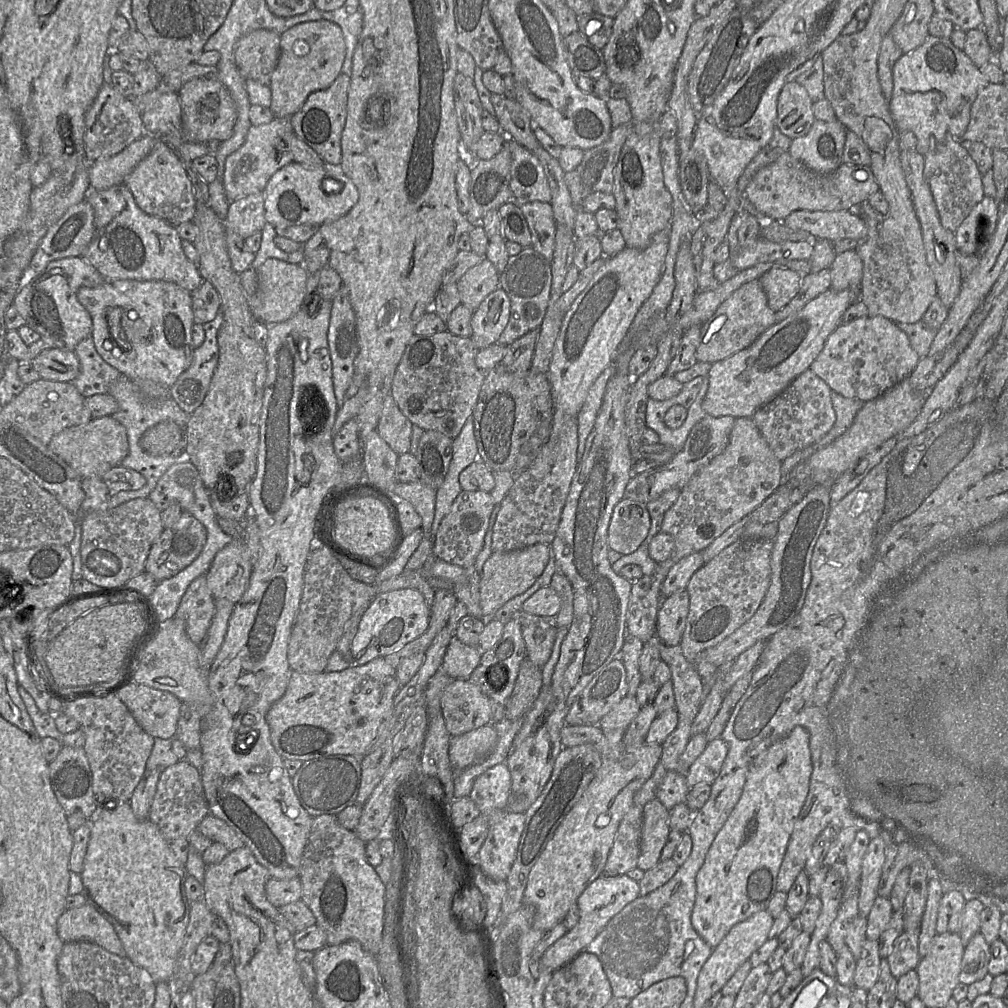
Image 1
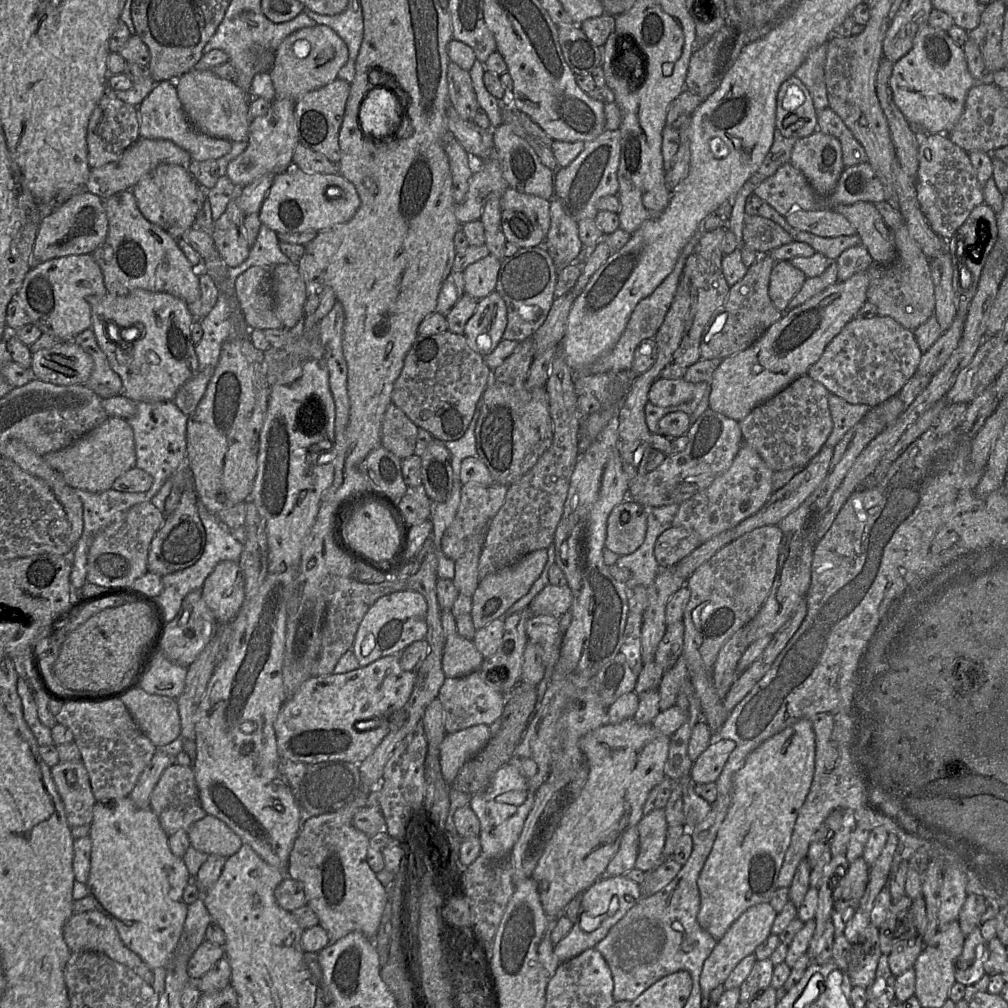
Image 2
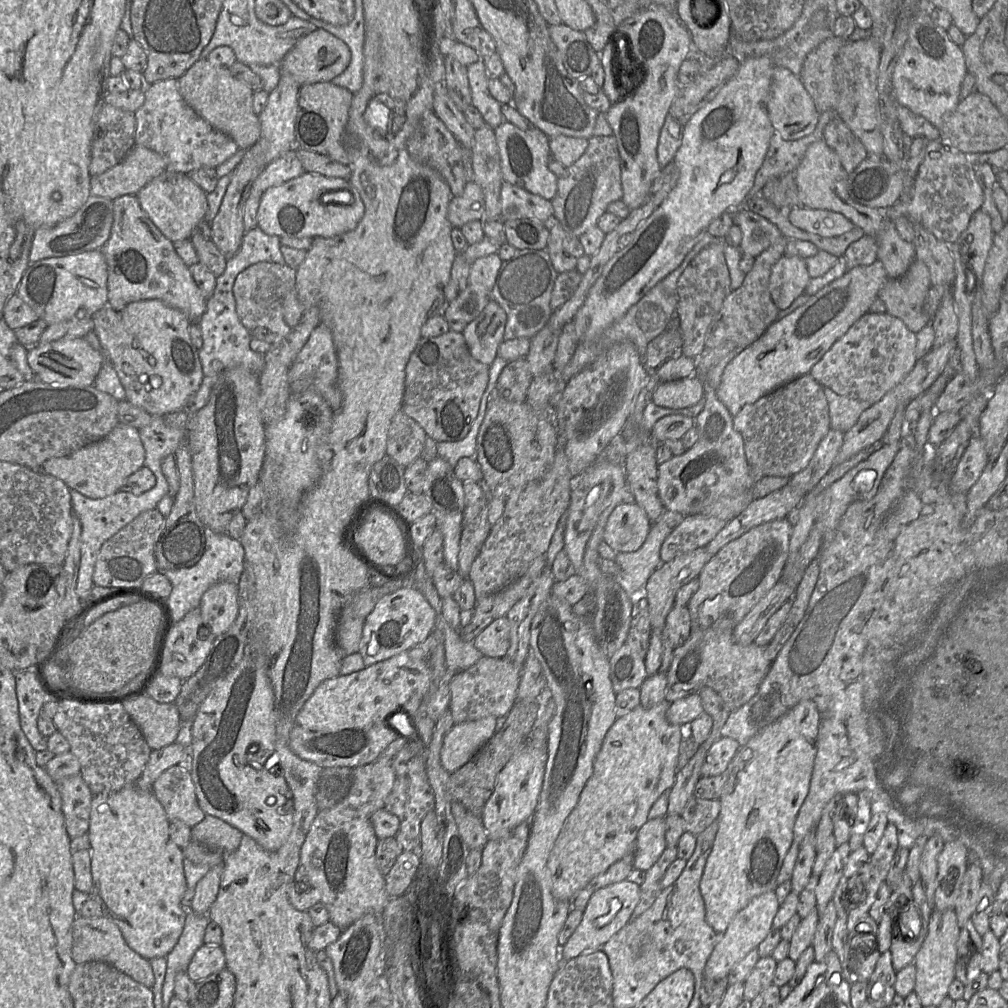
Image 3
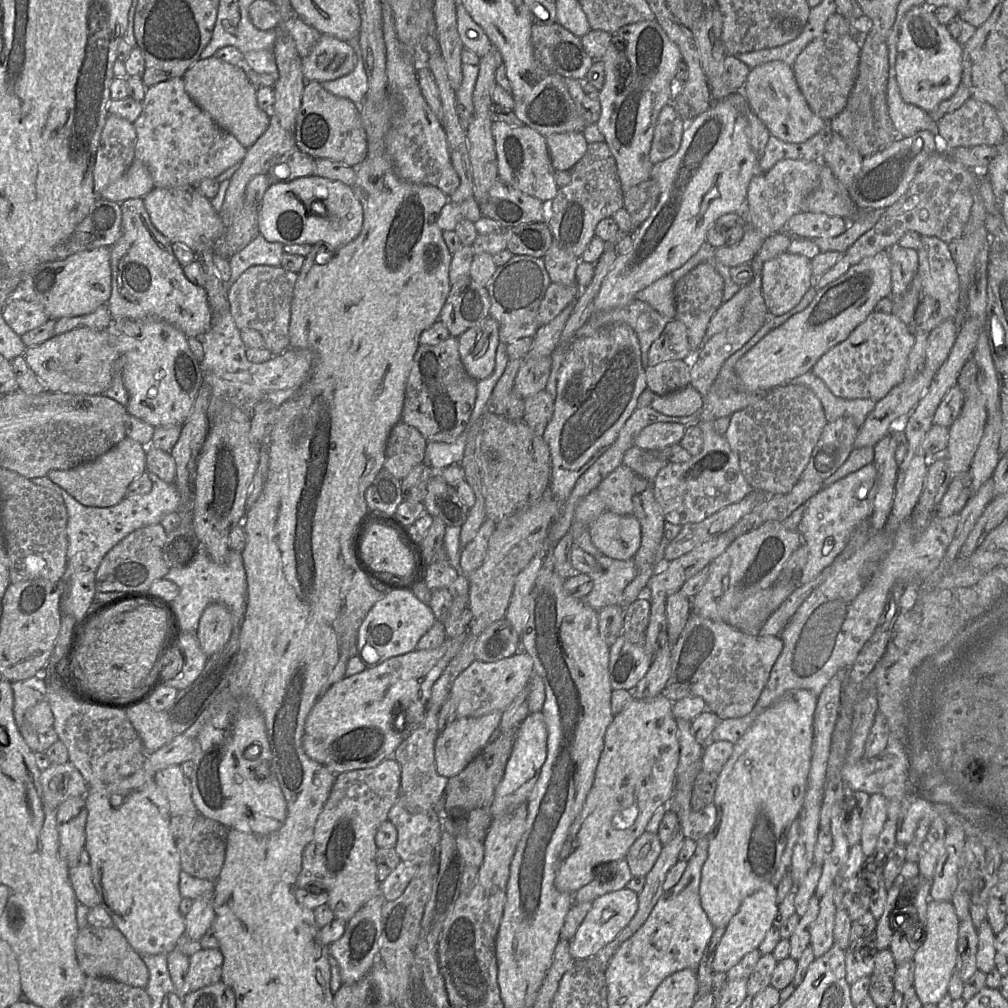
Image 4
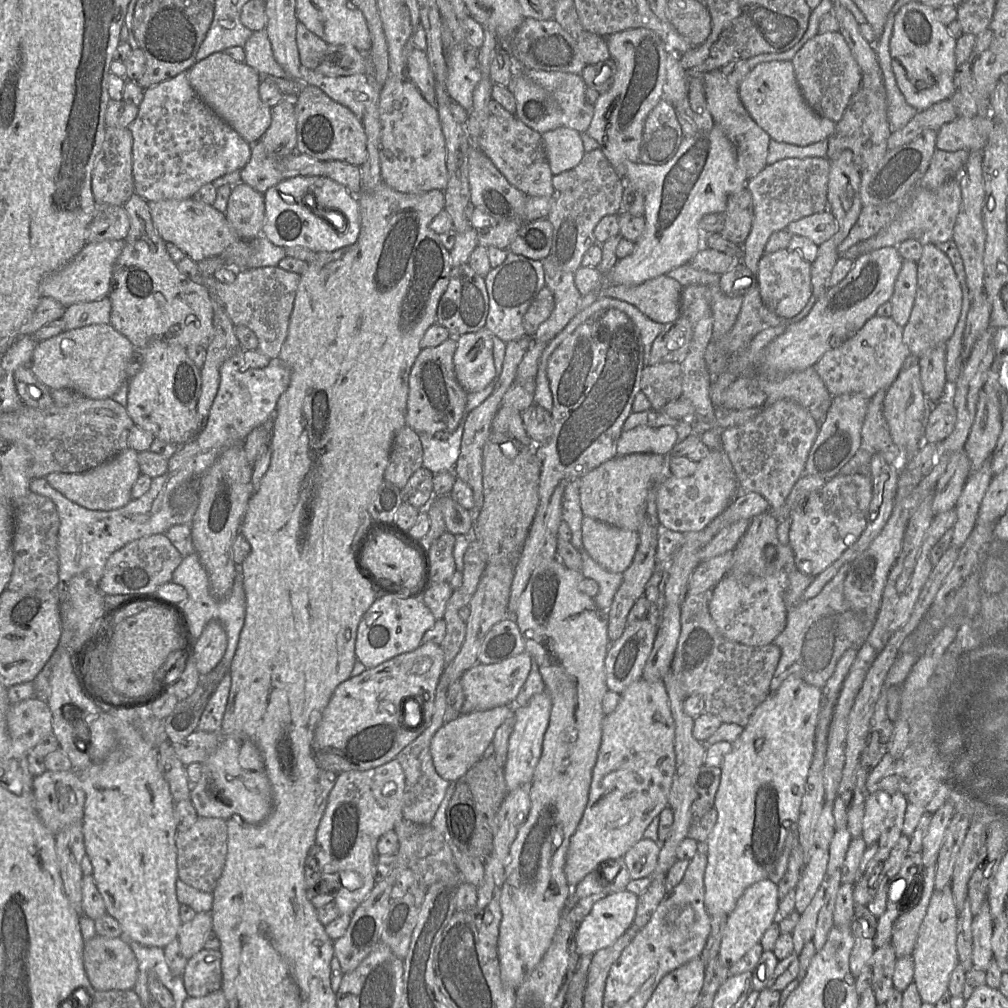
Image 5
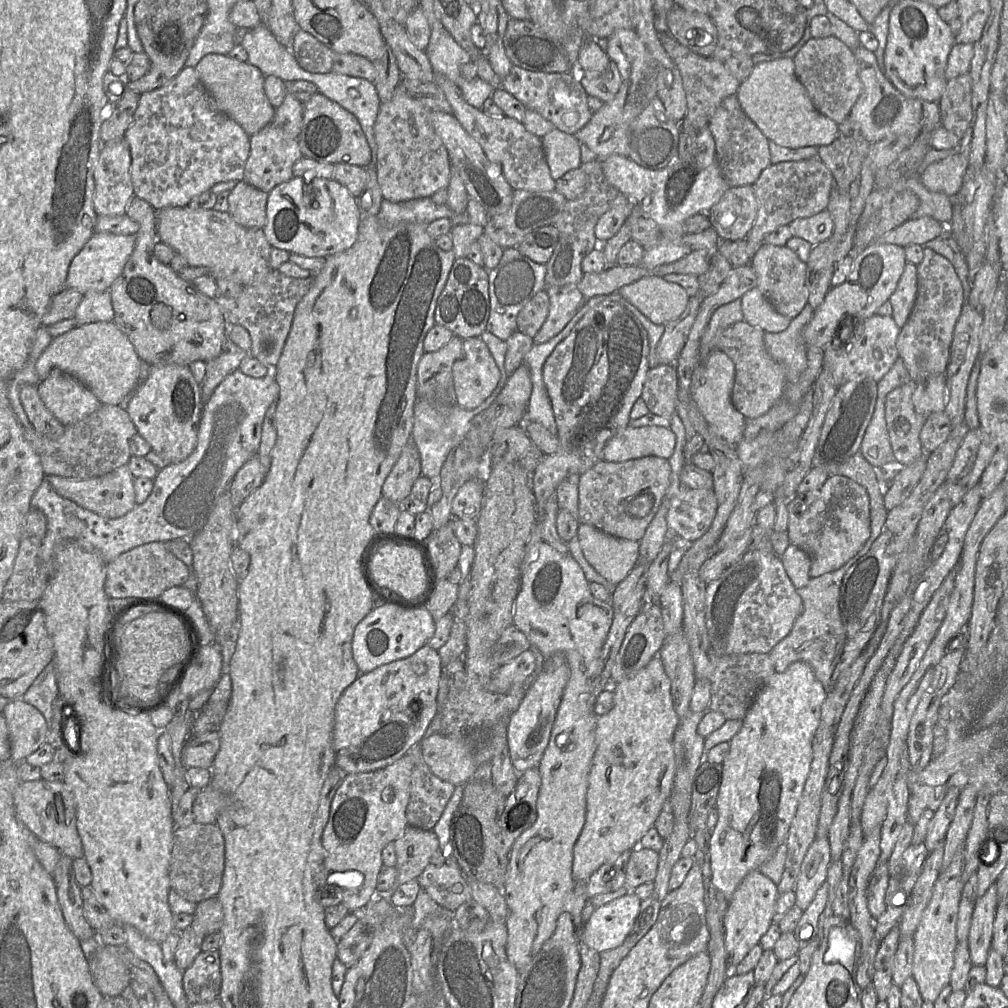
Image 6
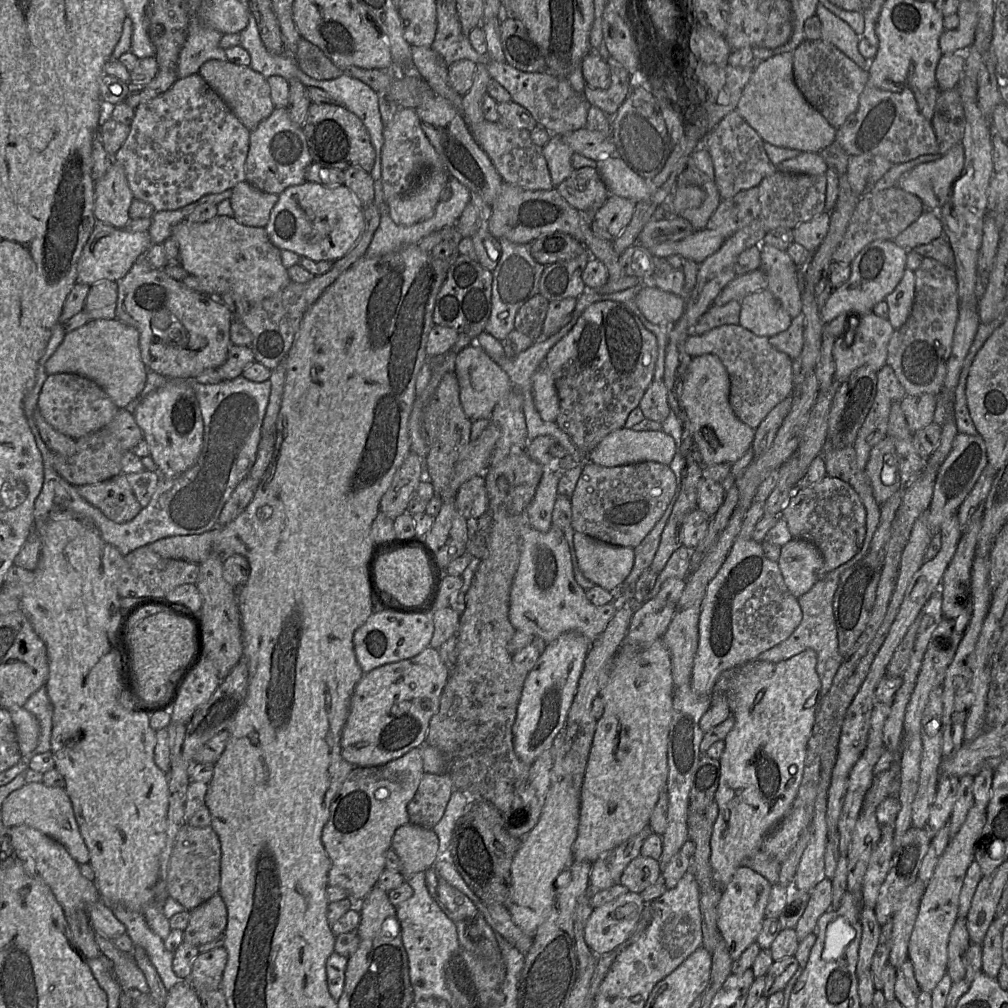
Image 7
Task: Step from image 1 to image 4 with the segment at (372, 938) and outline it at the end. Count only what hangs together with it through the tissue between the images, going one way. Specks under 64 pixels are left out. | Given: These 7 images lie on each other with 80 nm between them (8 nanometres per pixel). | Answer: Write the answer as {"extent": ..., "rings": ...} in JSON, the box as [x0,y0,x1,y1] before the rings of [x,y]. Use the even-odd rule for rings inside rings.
{"extent":[296,757,401,921],"rings":[[[394,757],[372,768],[337,774],[330,796],[318,816],[313,838],[304,849],[302,869],[296,882],[297,887],[307,889],[310,886],[326,891],[327,905],[336,919],[349,921],[380,891],[375,836],[380,825],[388,820],[388,813],[400,796],[400,788],[401,768]]]}

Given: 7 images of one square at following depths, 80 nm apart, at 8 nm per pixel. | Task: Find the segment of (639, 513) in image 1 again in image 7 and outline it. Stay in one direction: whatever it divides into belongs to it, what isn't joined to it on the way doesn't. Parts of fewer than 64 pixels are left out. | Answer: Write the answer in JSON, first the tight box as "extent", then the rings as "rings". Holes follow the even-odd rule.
{"extent":[574,532,634,592],"rings":[[[581,532],[574,533],[574,547],[583,575],[610,592],[618,590],[634,566],[632,547],[612,545]]]}

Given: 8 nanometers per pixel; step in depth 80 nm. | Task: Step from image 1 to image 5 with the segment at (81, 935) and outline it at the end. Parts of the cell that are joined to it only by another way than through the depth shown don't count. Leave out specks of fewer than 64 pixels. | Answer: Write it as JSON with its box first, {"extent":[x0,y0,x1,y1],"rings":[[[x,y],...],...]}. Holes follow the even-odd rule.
{"extent":[83,935,138,991],"rings":[[[96,935],[84,942],[83,962],[96,991],[132,990],[138,977],[138,961],[125,937]]]}

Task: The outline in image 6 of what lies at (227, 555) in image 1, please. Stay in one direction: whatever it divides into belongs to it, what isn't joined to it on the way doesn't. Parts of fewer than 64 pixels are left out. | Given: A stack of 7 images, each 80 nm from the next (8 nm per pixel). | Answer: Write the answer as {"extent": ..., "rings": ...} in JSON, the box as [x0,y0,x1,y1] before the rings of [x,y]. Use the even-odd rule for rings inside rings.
{"extent":[181,643,222,698],"rings":[[[216,643],[200,645],[181,687],[181,693],[188,698],[199,692],[213,689],[222,674],[222,655]]]}

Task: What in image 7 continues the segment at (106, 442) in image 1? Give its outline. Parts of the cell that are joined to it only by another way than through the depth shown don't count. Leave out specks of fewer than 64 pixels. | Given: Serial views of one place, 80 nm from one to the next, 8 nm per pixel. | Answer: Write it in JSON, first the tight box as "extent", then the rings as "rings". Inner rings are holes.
{"extent":[77,473,142,523],"rings":[[[124,473],[103,482],[79,485],[77,491],[116,523],[131,521],[142,510]]]}

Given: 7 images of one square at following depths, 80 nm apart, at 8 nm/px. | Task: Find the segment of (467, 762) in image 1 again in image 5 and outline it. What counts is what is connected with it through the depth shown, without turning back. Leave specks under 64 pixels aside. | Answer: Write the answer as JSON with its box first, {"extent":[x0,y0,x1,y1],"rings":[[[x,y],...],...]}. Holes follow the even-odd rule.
{"extent":[430,705,513,782],"rings":[[[513,705],[499,706],[484,711],[475,711],[459,715],[453,721],[444,723],[434,734],[430,743],[430,752],[436,772],[449,782],[459,780],[484,755],[490,754],[491,743],[497,728],[513,713]]]}

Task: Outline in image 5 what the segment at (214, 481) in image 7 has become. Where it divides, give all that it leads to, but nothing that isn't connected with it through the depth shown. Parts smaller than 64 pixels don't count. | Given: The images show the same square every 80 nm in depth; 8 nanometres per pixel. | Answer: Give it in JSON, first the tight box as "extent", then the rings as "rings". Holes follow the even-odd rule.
{"extent":[30,349,290,601],"rings":[[[239,349],[222,364],[220,385],[206,427],[194,439],[179,446],[168,461],[166,473],[152,478],[150,489],[143,496],[132,498],[127,505],[115,510],[89,510],[66,498],[45,478],[30,481],[30,490],[52,500],[59,515],[57,592],[60,593],[60,601],[67,583],[76,575],[98,586],[109,557],[128,543],[165,533],[174,525],[190,525],[191,528],[199,506],[203,476],[227,447],[243,443],[253,429],[274,417],[277,402],[289,386],[290,370],[278,358],[270,360],[265,368],[249,368],[244,362],[244,351]]]}

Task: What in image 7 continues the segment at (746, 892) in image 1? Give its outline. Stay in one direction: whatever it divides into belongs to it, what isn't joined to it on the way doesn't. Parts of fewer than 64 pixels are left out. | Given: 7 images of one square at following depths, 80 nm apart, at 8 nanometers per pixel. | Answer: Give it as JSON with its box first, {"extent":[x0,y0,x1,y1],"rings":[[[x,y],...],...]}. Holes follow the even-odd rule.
{"extent":[710,649,821,887],"rings":[[[807,649],[788,660],[777,663],[765,661],[747,662],[743,665],[723,671],[716,680],[712,693],[714,693],[716,696],[725,697],[728,707],[731,711],[731,716],[733,716],[735,719],[733,728],[729,731],[724,739],[725,748],[720,757],[720,779],[714,796],[714,800],[718,805],[718,816],[713,824],[713,830],[710,839],[710,863],[715,873],[715,879],[722,887],[725,887],[730,882],[737,868],[742,866],[742,861],[744,859],[761,851],[760,849],[765,837],[790,811],[792,804],[797,797],[805,767],[808,741],[810,739],[815,722],[816,710],[821,700],[821,682],[816,671],[816,664],[817,655],[815,651],[812,649]]]}

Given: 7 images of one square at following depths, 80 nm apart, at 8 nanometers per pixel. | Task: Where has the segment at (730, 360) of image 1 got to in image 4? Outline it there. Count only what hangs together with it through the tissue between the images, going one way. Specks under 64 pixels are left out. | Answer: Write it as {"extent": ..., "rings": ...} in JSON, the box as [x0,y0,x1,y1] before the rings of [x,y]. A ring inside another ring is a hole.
{"extent":[735,251,892,392],"rings":[[[887,251],[863,259],[837,280],[817,290],[811,303],[781,326],[771,330],[736,363],[735,372],[748,392],[764,392],[786,384],[789,380],[811,371],[816,362],[830,349],[844,342],[851,332],[874,311],[876,304],[892,294],[890,258]]]}

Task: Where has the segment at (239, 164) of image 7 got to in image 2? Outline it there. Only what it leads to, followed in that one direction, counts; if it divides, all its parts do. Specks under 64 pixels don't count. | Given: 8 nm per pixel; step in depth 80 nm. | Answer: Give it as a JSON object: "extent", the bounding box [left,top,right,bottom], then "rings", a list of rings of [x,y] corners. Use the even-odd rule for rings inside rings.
{"extent":[137,81,232,161],"rings":[[[174,81],[156,83],[150,94],[137,107],[140,122],[140,138],[172,141],[187,151],[192,161],[216,161],[228,154],[232,148],[231,141],[209,136],[192,126],[178,98],[176,82]]]}

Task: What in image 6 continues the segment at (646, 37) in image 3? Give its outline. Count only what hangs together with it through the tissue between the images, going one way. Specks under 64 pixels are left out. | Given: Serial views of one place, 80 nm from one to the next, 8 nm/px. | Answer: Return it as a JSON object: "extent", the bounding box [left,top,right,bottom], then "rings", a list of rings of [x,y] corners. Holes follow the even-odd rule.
{"extent":[574,30,657,159],"rings":[[[616,30],[608,38],[606,53],[619,69],[621,86],[614,99],[603,103],[602,107],[592,114],[588,124],[574,135],[581,144],[587,145],[599,159],[605,159],[615,154],[627,157],[629,127],[650,101],[657,97],[656,63],[635,31]]]}

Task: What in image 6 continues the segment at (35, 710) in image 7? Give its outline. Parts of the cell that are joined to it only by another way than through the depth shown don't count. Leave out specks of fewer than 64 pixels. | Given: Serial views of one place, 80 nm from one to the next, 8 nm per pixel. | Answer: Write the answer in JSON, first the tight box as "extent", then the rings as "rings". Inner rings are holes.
{"extent":[21,658,58,732],"rings":[[[53,658],[21,697],[26,703],[35,706],[43,714],[49,732],[53,716],[53,702],[57,695],[58,686]]]}

